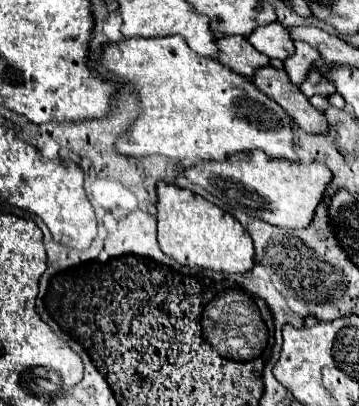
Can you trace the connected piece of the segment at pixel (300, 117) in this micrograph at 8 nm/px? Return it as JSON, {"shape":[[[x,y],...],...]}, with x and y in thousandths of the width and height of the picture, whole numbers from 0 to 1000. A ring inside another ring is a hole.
{"shape":[[[758,163],[713,172],[708,212],[724,227],[747,232],[747,241],[769,246],[813,291],[813,300],[830,305],[847,325],[908,325],[914,305],[903,281],[864,261],[858,241],[830,222],[830,212],[808,207],[802,182],[791,172],[769,172]]]}

